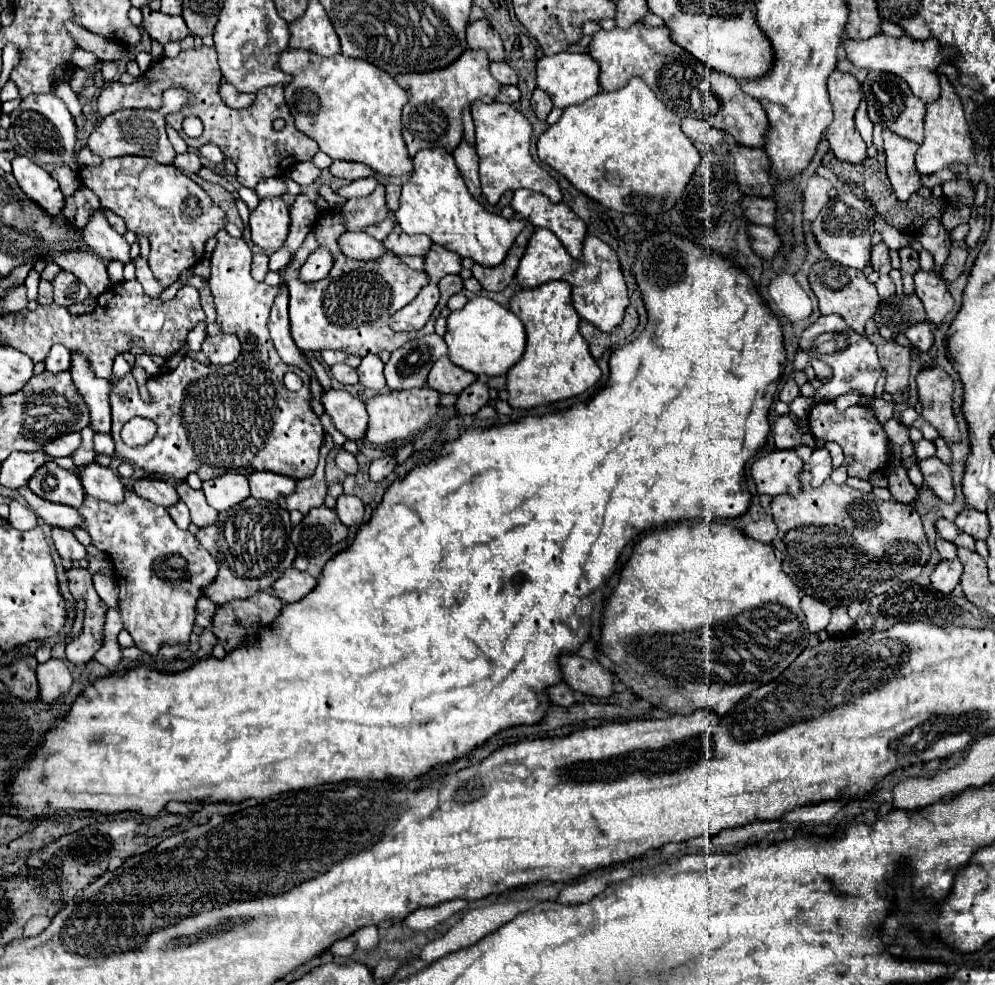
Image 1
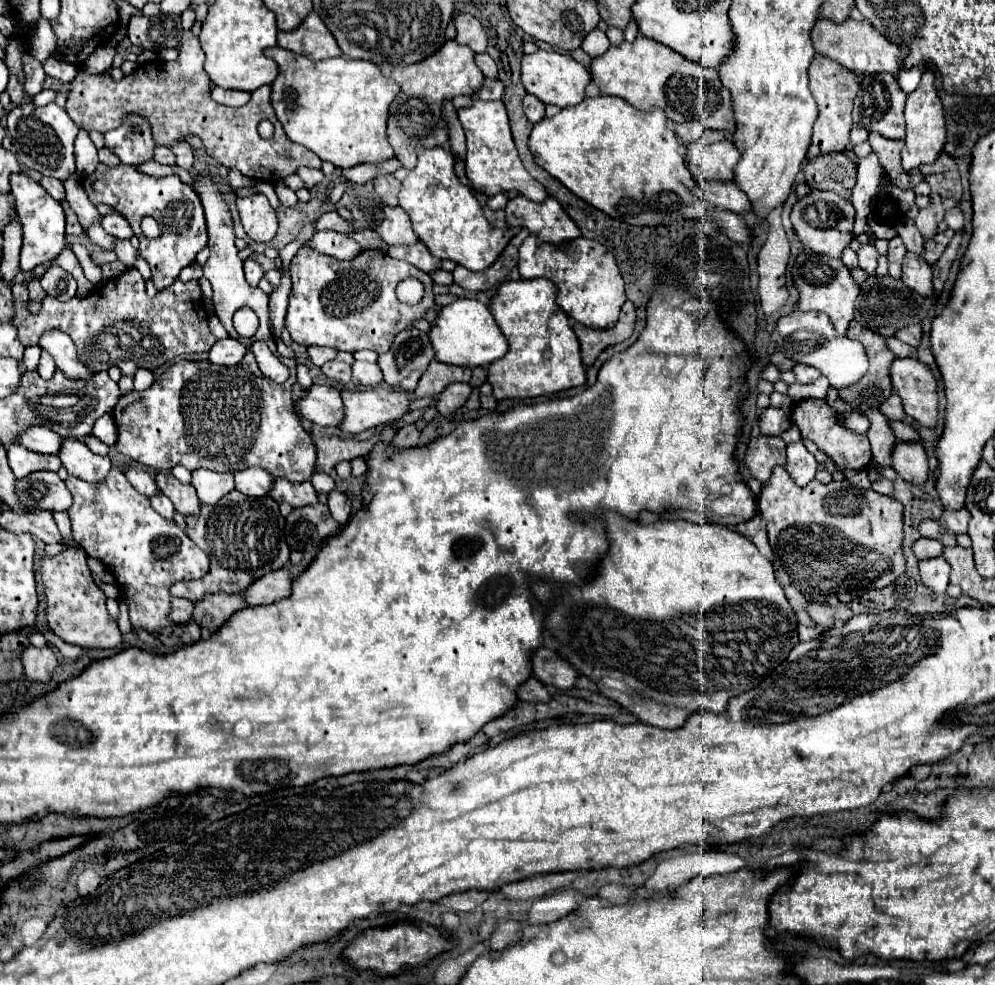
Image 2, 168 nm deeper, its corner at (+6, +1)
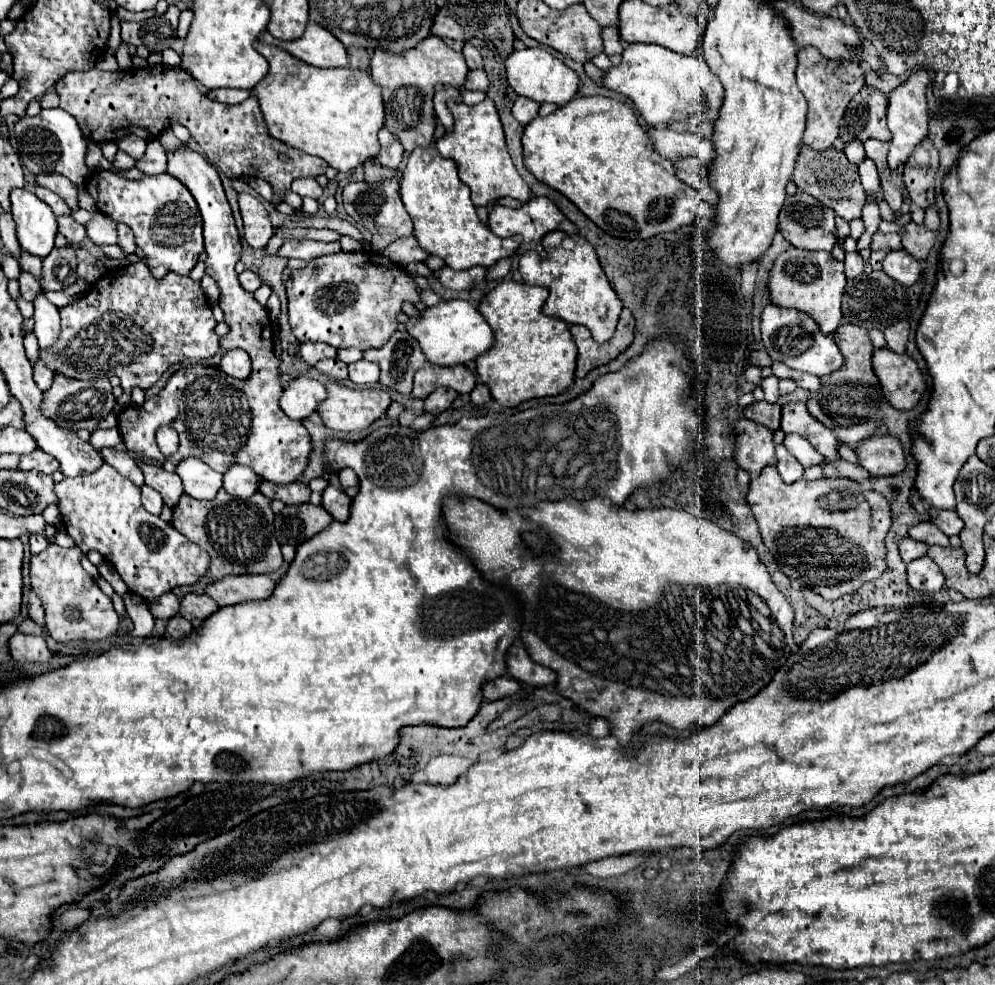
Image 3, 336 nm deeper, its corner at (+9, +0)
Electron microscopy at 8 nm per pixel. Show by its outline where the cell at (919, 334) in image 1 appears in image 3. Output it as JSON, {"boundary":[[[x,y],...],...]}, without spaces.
{"boundary":[[[906,320],[888,326],[888,328],[884,330],[888,348],[890,348],[892,352],[904,354],[904,352],[906,352],[906,344],[908,344],[908,332],[910,332],[910,324],[908,324]]]}

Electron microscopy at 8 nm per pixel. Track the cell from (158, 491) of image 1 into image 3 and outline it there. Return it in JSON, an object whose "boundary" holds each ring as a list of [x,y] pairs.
{"boundary":[[[102,448],[100,454],[102,454],[102,458],[104,458],[110,466],[114,466],[114,468],[116,468],[122,476],[126,476],[128,480],[132,480],[138,488],[144,486],[142,470],[138,468],[136,460],[134,460],[128,452],[124,452],[124,450],[116,450],[116,448]]]}

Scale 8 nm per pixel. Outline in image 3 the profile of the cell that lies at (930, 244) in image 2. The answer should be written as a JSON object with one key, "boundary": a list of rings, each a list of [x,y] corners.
{"boundary":[[[914,222],[906,224],[904,232],[902,232],[902,246],[908,254],[912,254],[916,260],[926,260],[926,256],[930,254],[932,246],[936,242],[936,234],[930,232],[924,226],[918,226]]]}

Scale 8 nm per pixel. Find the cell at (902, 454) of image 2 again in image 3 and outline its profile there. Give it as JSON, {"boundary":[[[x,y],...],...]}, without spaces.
{"boundary":[[[892,434],[872,436],[856,444],[860,466],[872,476],[894,476],[906,470],[906,454],[902,442]]]}

